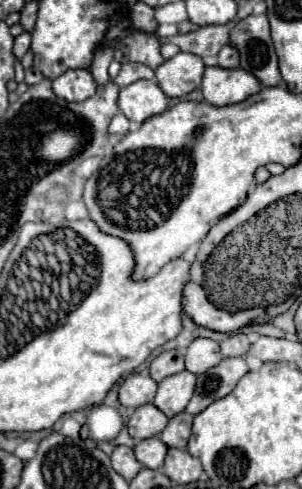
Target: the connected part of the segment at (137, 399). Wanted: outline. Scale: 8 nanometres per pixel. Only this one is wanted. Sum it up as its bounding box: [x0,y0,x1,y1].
[119,374,157,408]

